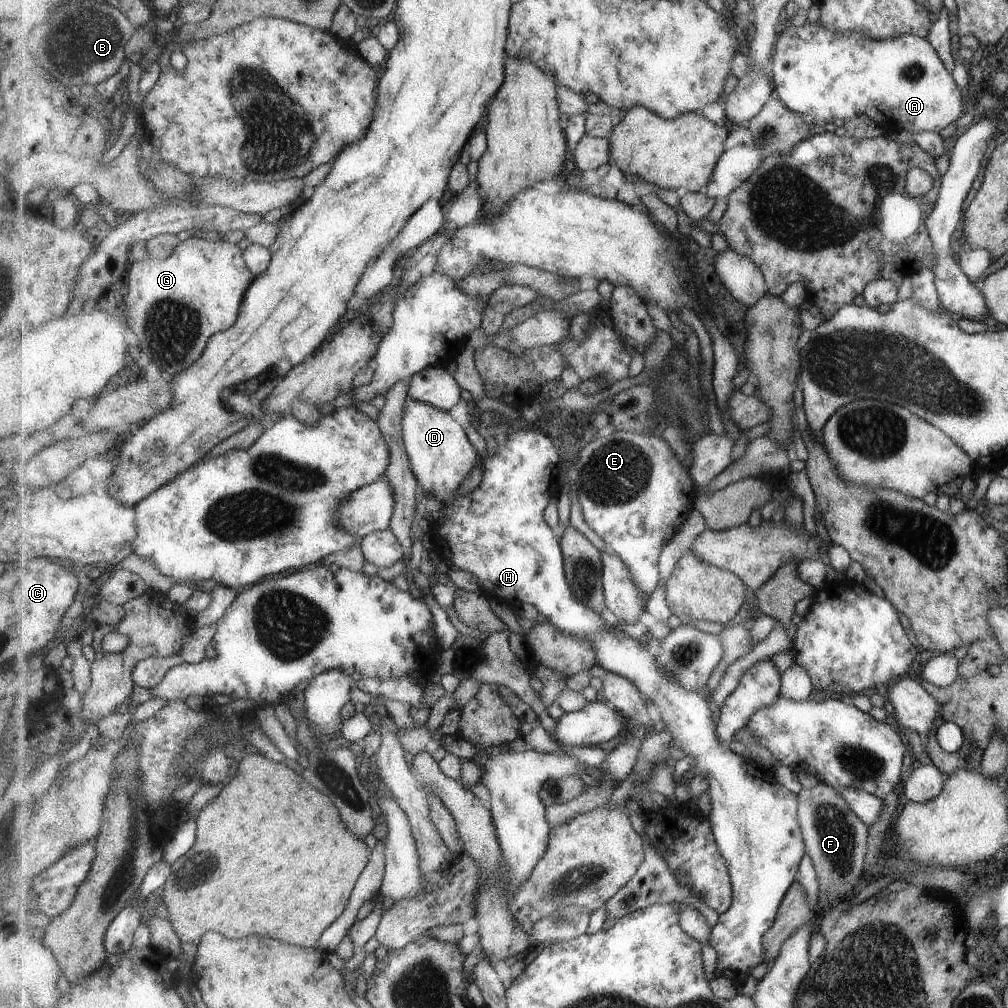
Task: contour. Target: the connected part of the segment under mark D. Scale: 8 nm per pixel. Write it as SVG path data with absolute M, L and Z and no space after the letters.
M411 398L407 400L401 424L403 440L418 484L441 504L453 502L458 496L459 486L481 459L477 456L475 446L469 442L465 428L447 410Z

